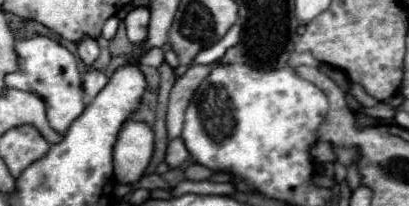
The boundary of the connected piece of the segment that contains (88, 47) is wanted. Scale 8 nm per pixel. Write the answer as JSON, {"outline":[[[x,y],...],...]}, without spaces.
{"outline":[[[83,37],[83,39],[79,41],[79,57],[81,57],[87,65],[91,65],[91,63],[99,57],[97,39],[93,39],[93,37]]]}

